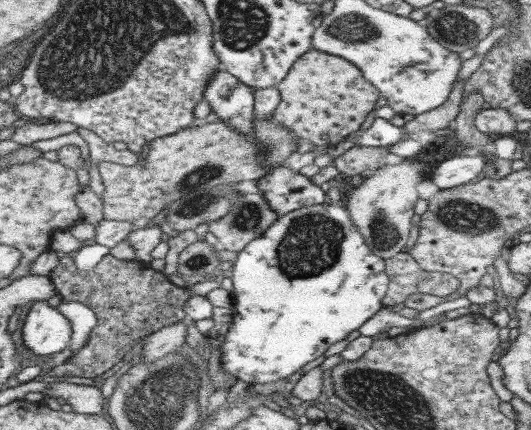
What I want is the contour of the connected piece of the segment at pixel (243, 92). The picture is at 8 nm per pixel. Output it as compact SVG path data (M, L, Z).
M223 69L208 83L204 99L213 113L235 128L235 132L245 136L255 132L256 87L245 85Z

